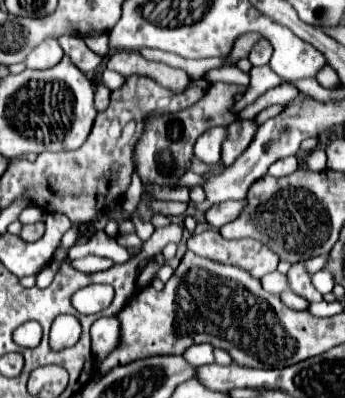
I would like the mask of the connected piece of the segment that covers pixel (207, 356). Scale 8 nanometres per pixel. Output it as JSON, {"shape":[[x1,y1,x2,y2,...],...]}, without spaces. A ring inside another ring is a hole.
{"shape":[[191,345,189,349,185,349,183,357,185,357,191,365,195,365,195,367,215,361,213,347,211,347,211,345]]}

